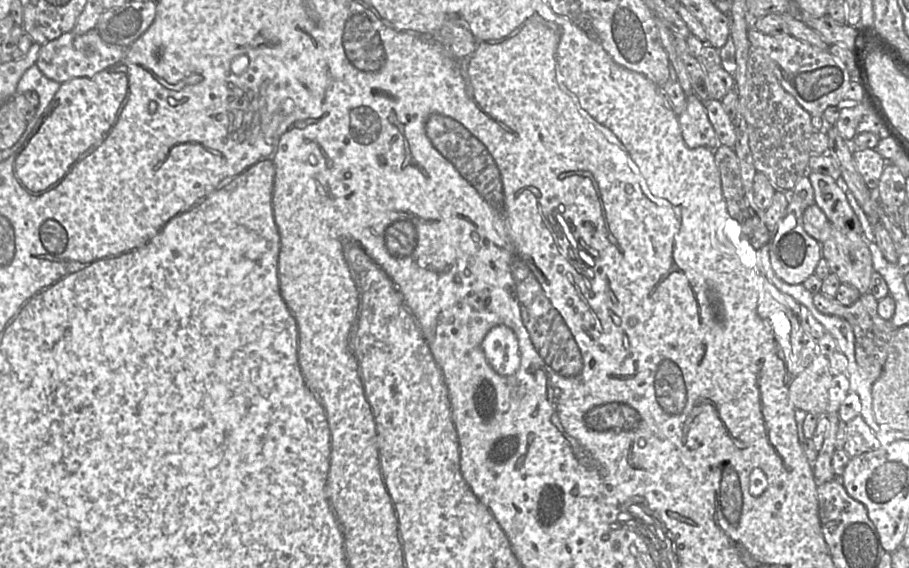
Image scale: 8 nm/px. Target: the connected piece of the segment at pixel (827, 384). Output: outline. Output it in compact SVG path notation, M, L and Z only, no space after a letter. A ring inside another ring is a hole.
M816 356L789 384L789 399L801 411L826 415L833 375L829 358Z

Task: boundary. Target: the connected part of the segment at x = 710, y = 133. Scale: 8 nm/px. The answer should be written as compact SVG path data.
M696 94L686 95L686 105L678 115L678 121L682 137L689 148L714 148L718 145L705 105Z

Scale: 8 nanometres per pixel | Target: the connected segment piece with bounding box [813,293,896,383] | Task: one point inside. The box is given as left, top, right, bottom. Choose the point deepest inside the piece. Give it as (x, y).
(873, 335)

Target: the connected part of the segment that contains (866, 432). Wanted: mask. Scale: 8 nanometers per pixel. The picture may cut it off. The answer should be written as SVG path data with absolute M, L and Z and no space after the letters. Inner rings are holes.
M861 414L846 423L844 450L853 458L865 452L878 449L880 443Z

